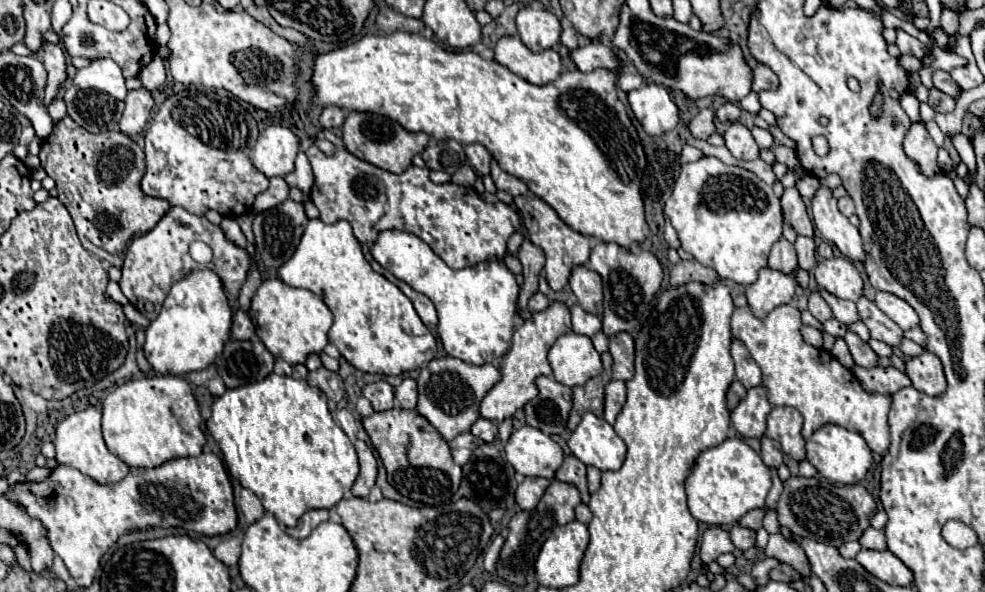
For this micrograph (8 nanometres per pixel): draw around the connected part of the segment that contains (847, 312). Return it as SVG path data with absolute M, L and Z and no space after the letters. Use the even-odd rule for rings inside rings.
M819 289L819 295L827 301L827 305L831 307L835 319L839 319L841 323L849 325L849 323L853 323L853 321L859 321L859 315L857 315L857 309L855 309L855 303L853 303L853 301L843 301L843 299L831 295L831 293L825 291L825 289Z

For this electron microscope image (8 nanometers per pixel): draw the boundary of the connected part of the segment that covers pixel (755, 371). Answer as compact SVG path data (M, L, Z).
M733 337L731 343L731 357L735 361L735 375L747 389L751 389L753 385L761 385L761 369L749 355L745 343L737 337Z

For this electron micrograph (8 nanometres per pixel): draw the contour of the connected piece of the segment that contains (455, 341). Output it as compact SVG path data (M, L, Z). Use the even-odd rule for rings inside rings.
M399 229L381 231L371 247L371 255L387 271L391 269L397 279L409 283L415 291L427 295L433 301L439 313L437 333L439 337L443 335L441 343L451 357L471 365L497 365L503 361L515 331L519 285L515 275L499 257L471 267L451 269L423 239Z

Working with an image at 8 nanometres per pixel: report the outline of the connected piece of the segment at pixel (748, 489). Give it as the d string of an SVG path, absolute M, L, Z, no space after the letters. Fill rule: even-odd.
M729 437L723 443L701 451L685 481L689 511L697 521L707 525L733 525L747 511L763 507L771 489L769 467L761 457L739 437Z

